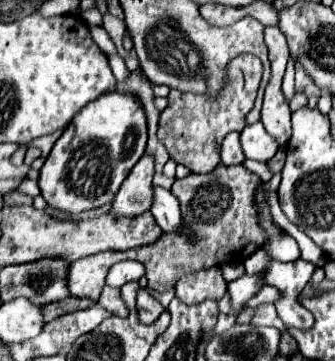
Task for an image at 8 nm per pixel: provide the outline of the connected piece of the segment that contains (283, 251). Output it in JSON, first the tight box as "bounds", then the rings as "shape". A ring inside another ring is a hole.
{"bounds":[255,174,301,262],"shape":[[[275,174],[269,184],[261,184],[259,194],[255,196],[255,202],[259,204],[259,220],[263,224],[263,230],[271,236],[271,240],[267,242],[267,246],[263,246],[263,250],[267,250],[267,254],[279,262],[293,262],[301,256],[299,246],[289,234],[285,234],[273,222],[273,218],[269,214],[269,206],[267,206],[267,190],[277,190],[279,182],[281,182],[281,174]]]}

